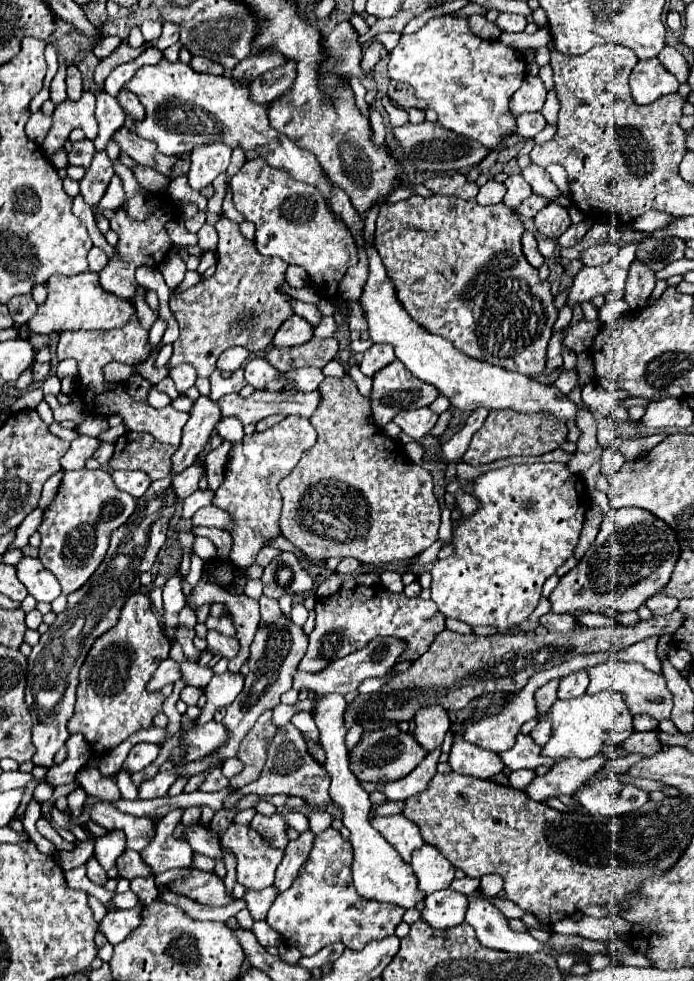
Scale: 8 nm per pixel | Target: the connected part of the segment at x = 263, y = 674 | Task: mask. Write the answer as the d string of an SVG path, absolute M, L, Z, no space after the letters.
M281 617L277 623L265 627L265 629L257 629L255 639L251 643L251 655L249 655L249 673L245 677L245 687L243 691L237 695L237 699L227 707L227 715L223 717L223 725L227 725L227 745L223 745L223 749L219 749L219 753L213 753L211 757L203 757L203 761L193 761L187 763L183 767L177 767L177 779L181 777L193 777L209 767L213 767L219 761L225 761L229 757L237 755L239 743L241 739L251 731L251 727L255 725L255 721L259 719L259 715L267 709L273 709L279 705L279 697L291 689L291 681L293 675L297 671L299 659L305 655L307 651L307 643L309 637L303 633L301 627L293 625L291 621L287 621L285 617Z

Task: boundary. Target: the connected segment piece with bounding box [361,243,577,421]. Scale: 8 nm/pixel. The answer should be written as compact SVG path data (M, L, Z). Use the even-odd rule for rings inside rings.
M365 243L365 251L369 257L369 279L365 283L361 305L367 313L369 323L369 335L375 343L387 343L395 349L397 359L421 381L431 383L439 389L441 395L445 395L451 403L451 407L461 411L475 411L479 407L487 409L513 409L519 413L535 413L535 411L549 411L557 419L573 419L577 417L577 405L571 403L559 389L543 385L533 381L531 377L525 377L515 371L507 371L503 367L495 367L491 363L473 359L459 351L451 341L433 335L419 327L409 313L403 311L401 303L395 297L395 289L391 285L391 279L387 277L387 271L381 263L381 257L375 247Z

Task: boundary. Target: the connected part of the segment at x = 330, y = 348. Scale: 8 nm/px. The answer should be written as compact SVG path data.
M313 337L311 341L289 347L289 349L279 349L273 347L267 353L267 361L277 369L277 371L287 371L287 369L299 369L299 367L325 367L331 359L335 359L339 351L339 341L333 337L327 339L317 339Z

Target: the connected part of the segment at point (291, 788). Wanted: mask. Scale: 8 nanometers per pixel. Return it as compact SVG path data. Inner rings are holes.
M287 723L287 725L277 727L277 733L271 739L271 745L267 747L267 761L265 761L265 767L259 779L253 781L251 785L237 789L235 795L225 797L223 809L233 809L239 803L239 799L249 793L253 795L293 795L293 797L305 799L313 807L323 807L323 805L331 805L329 783L331 781L329 781L325 767L313 761L313 757L307 753L303 733L293 723Z

